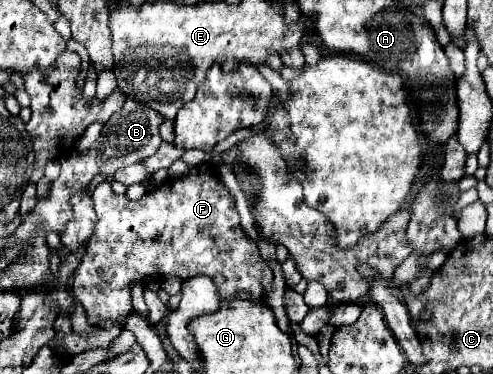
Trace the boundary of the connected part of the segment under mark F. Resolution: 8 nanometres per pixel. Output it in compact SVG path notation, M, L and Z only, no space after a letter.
M194 168L194 170L190 172L190 176L184 178L184 180L168 180L166 184L158 186L154 192L148 192L146 196L142 196L140 200L128 200L124 194L114 194L112 188L110 188L110 182L102 182L102 184L96 186L96 190L94 190L94 194L92 194L92 202L94 202L94 210L96 210L98 222L96 222L92 240L90 240L88 246L86 246L86 254L84 254L80 266L78 266L76 272L74 272L76 280L72 282L72 290L74 290L74 294L76 294L76 300L84 306L90 324L92 324L92 322L100 322L100 318L112 320L112 322L124 322L124 318L128 316L130 284L132 284L134 278L148 278L148 276L150 276L150 278L154 278L154 276L156 276L156 278L166 278L166 276L178 276L178 278L182 278L182 280L188 280L188 278L192 278L192 276L196 276L196 274L206 274L206 276L210 276L210 278L214 280L214 284L216 284L216 288L218 288L218 294L222 296L222 302L236 300L240 292L248 292L250 298L252 298L250 302L262 302L262 298L268 296L268 292L272 290L272 280L274 280L272 270L270 270L268 264L262 260L262 256L260 256L260 252L258 252L258 246L244 234L244 230L242 230L242 226L240 226L238 212L234 210L234 199L230 196L228 188L222 184L219 177L216 177L217 175L210 174L206 176L202 170L208 170L208 168Z

